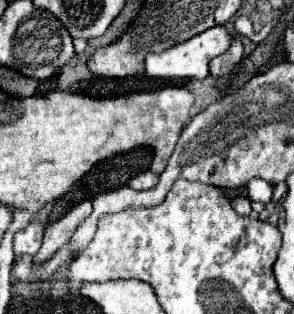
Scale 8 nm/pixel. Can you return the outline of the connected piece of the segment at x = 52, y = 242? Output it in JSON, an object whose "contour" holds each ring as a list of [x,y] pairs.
{"contour":[[[91,199],[79,203],[77,207],[73,207],[65,217],[61,217],[59,221],[51,223],[45,231],[43,237],[43,245],[39,249],[39,253],[35,255],[35,261],[45,261],[47,257],[51,257],[61,245],[65,245],[67,239],[71,239],[71,235],[75,233],[75,229],[91,215],[93,211],[93,203]]]}

